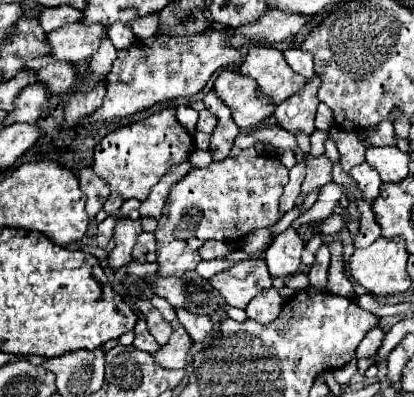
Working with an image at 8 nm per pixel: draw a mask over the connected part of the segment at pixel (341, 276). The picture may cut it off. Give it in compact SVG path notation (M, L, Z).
M339 241L329 243L329 251L331 251L331 269L329 269L329 285L327 291L333 295L341 295L345 299L355 299L355 291L351 281L345 275L343 269L343 247Z

